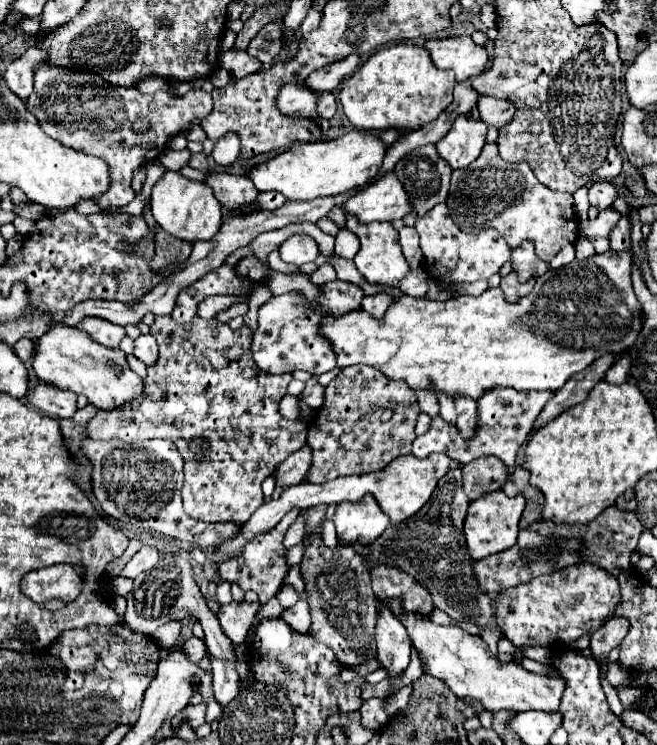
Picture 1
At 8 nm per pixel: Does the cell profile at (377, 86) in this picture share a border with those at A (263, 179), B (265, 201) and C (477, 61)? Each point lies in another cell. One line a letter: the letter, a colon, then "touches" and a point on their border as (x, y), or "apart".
A: touches (366, 131)
B: apart
C: touches (437, 66)

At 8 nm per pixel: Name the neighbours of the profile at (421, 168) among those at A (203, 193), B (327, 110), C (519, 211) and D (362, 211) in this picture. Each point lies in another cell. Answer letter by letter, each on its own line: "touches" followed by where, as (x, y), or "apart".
A: apart
B: apart
C: touches (449, 185)
D: touches (407, 192)

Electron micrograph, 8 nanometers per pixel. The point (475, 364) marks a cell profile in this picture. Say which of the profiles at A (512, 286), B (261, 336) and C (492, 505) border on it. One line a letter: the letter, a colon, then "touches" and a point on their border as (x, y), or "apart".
A: touches (510, 300)
B: touches (329, 340)
C: apart

